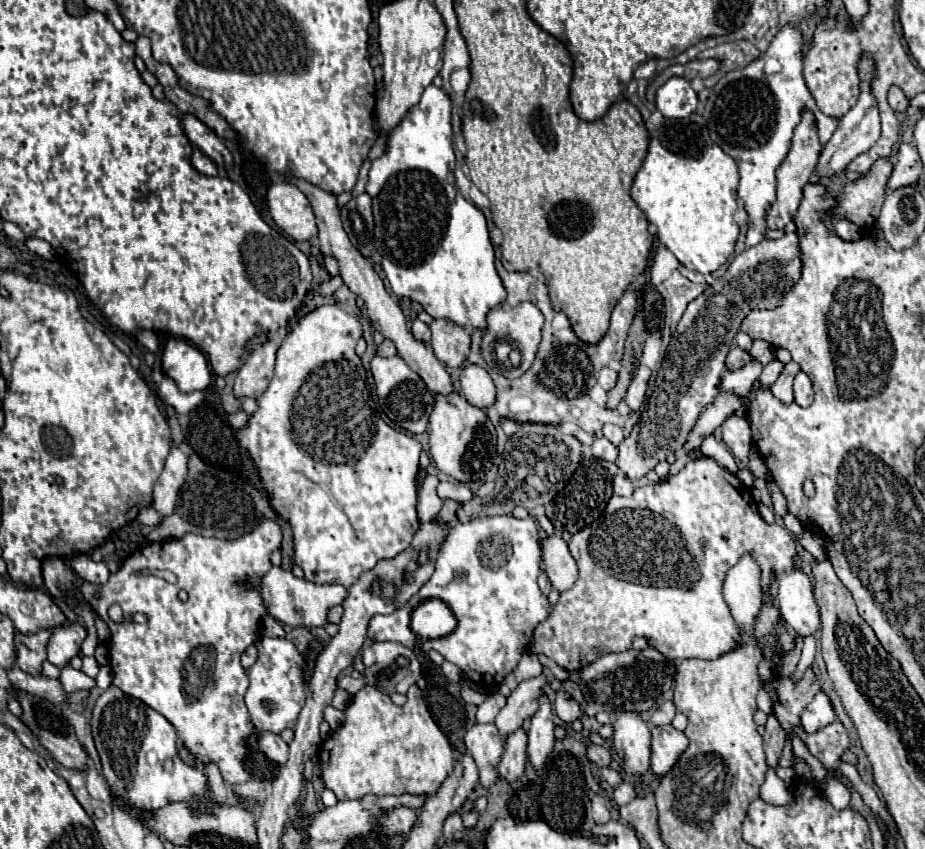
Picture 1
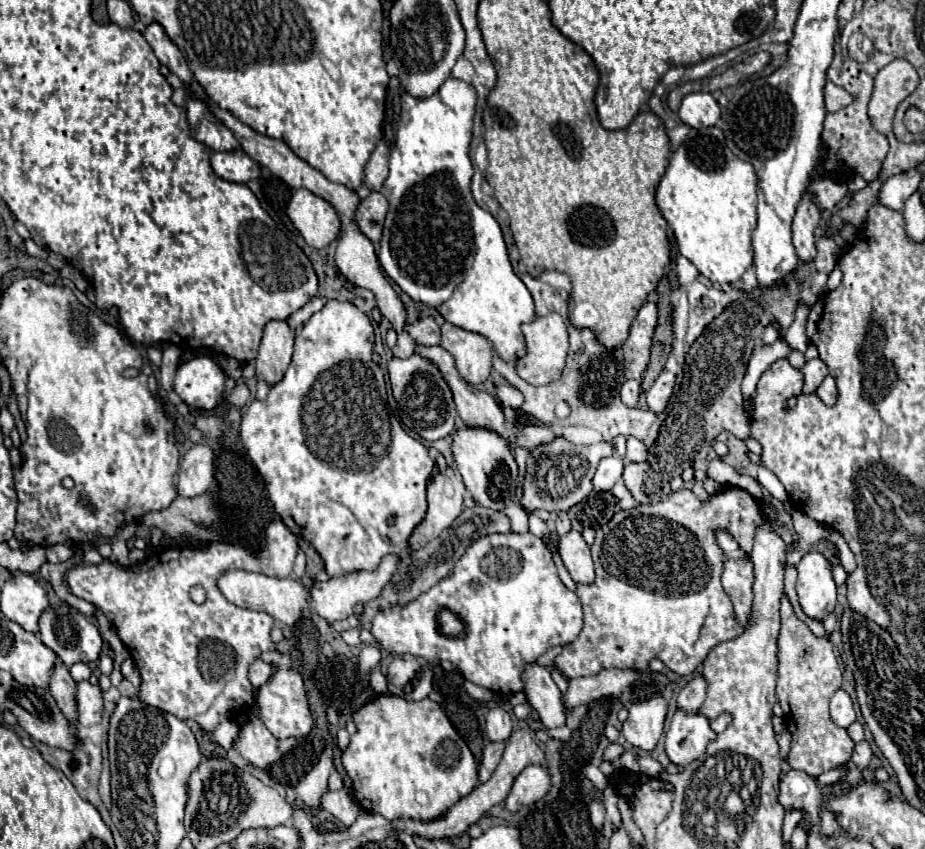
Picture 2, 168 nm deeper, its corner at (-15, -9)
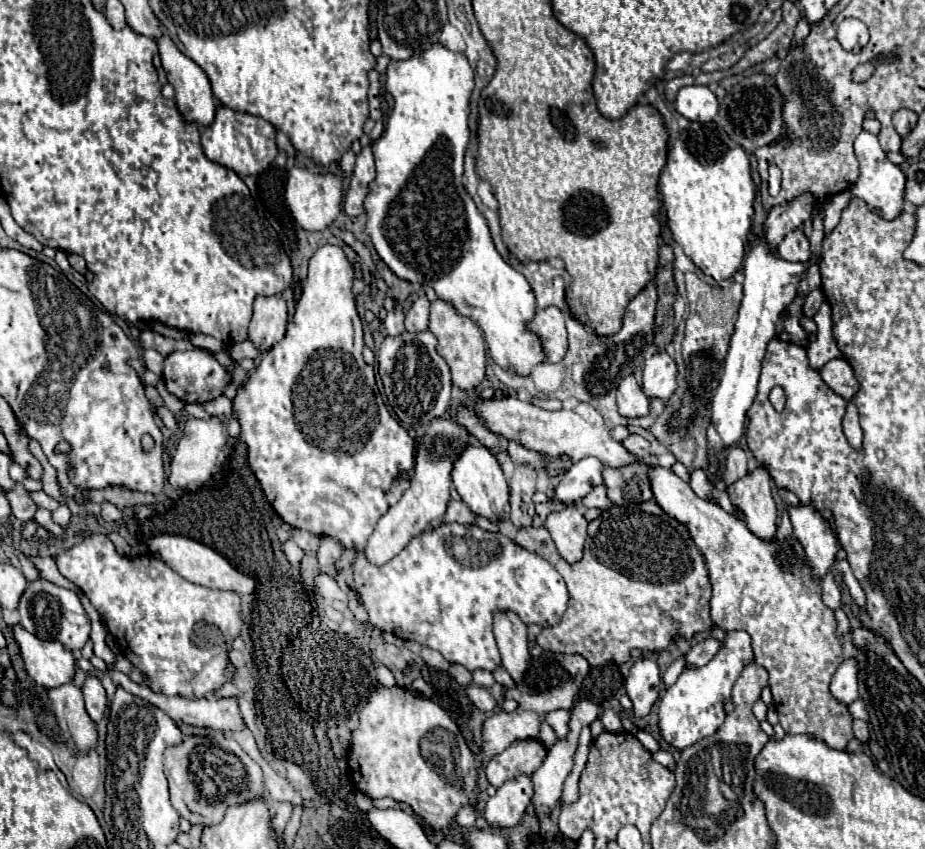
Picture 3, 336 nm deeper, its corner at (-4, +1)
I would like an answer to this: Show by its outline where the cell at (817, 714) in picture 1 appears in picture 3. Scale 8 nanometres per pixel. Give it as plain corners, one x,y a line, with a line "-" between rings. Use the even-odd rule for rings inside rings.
854,660
840,664
830,682
830,694
844,706
850,706
858,698
858,676

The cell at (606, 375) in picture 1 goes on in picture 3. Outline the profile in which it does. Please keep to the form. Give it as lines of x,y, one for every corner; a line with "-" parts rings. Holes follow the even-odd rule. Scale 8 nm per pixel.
632,374
622,378
622,382
618,384
618,412
626,418
646,416
650,410
648,404
650,404
650,400
648,400
648,396
644,396
636,378

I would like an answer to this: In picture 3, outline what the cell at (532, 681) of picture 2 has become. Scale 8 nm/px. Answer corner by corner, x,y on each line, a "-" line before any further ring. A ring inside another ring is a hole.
512,612
494,614
494,636
502,654
502,666
514,678
522,682
524,674
530,668
530,652
526,640
526,626

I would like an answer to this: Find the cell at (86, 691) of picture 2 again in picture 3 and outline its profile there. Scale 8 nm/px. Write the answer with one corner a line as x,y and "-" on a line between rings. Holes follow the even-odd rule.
88,676
82,686
82,694
84,694
88,716
92,718
92,722
98,722
106,712
106,692
100,680
96,676

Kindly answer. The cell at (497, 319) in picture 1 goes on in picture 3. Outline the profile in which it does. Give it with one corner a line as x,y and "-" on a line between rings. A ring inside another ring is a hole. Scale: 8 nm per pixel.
556,306
536,310
534,318
526,326
534,336
540,338
544,350
544,362
560,362
568,348
562,312

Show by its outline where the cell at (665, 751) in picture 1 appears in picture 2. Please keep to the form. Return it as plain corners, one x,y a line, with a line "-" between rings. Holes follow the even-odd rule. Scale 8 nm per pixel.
677,708
665,736
665,752
677,766
687,766
705,754
707,744
715,740
715,736
707,716
701,712
689,714

